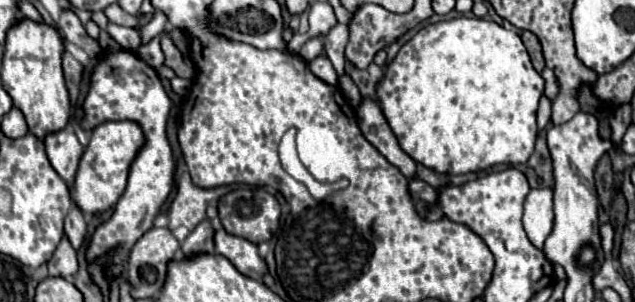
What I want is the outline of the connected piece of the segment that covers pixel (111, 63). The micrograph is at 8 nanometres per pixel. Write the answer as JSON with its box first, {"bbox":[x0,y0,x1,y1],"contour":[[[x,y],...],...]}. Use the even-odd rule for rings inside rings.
{"bbox":[80,49,174,273],"contour":[[[122,49],[116,53],[102,53],[98,59],[104,59],[104,61],[98,61],[90,75],[90,89],[82,105],[84,109],[84,119],[80,121],[82,131],[92,131],[104,121],[126,119],[126,121],[138,123],[144,133],[144,145],[140,147],[136,159],[130,165],[126,191],[118,199],[114,215],[94,231],[88,253],[86,253],[86,259],[94,261],[100,255],[108,253],[110,249],[118,247],[108,269],[110,273],[120,273],[122,261],[128,257],[130,247],[154,225],[160,205],[168,199],[172,191],[174,159],[172,159],[172,149],[166,137],[166,121],[168,121],[172,103],[160,83],[156,69],[152,69],[146,61],[142,61],[138,53]]]}

